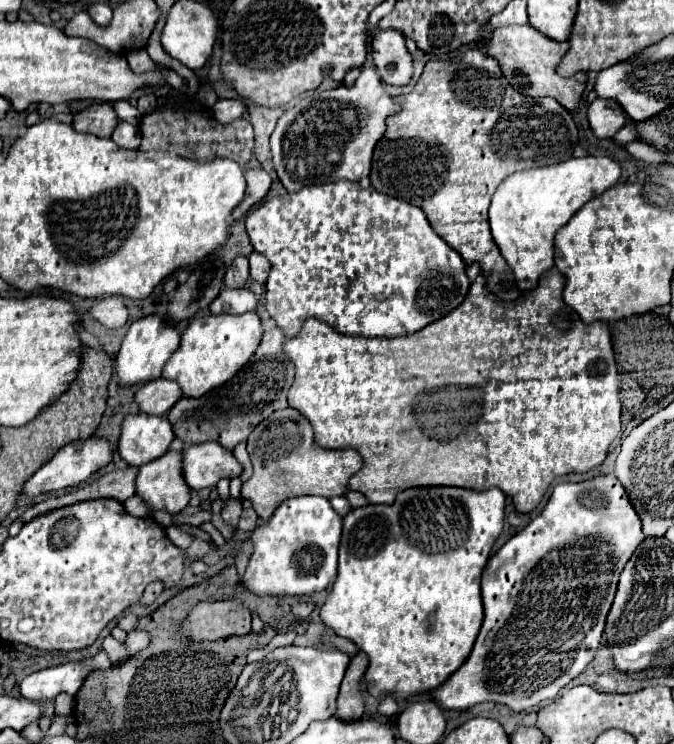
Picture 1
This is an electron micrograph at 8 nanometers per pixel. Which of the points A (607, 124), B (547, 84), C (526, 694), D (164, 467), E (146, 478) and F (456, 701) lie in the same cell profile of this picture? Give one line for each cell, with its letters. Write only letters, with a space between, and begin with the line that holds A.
A
B
C F
D E

